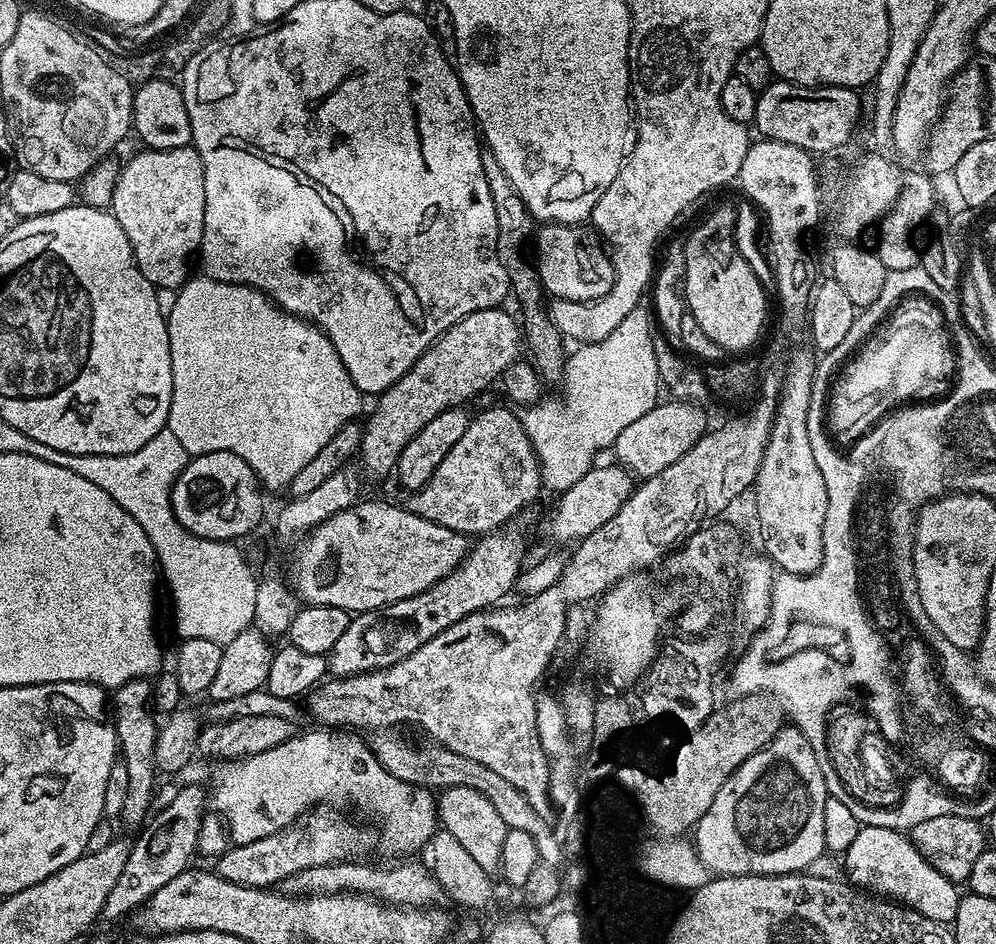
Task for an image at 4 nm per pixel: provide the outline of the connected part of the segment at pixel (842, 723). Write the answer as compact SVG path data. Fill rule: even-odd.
M837 707L827 721L827 763L830 768L830 763L832 763L832 768L836 771L837 776L835 779L868 810L889 810L896 807L901 800L902 790L888 788L882 782L874 780L870 770L862 764L858 764L860 758L856 758L858 754L872 752L872 742L883 742L883 740L885 740L884 734L878 721L859 707Z

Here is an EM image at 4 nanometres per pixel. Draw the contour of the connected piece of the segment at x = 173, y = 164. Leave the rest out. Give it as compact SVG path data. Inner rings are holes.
M195 147L175 148L174 150L140 150L140 153L119 169L110 211L113 218L126 230L126 238L132 247L132 257L142 270L142 274L157 288L181 289L190 279L188 255L200 247L204 229L206 210L206 178L202 158Z

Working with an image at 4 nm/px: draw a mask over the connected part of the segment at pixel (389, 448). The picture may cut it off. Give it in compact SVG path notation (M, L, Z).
M497 306L495 308L487 308L486 310L474 310L474 314L466 314L458 322L454 322L442 333L440 339L434 341L425 352L420 355L414 362L414 366L410 366L410 370L406 374L402 374L402 378L398 378L398 382L394 382L394 386L390 386L386 391L379 393L378 399L380 400L376 404L376 409L372 412L372 417L369 418L368 424L363 425L364 438L360 441L359 455L364 456L364 468L363 471L373 476L374 479L380 480L383 476L391 477L396 470L396 463L398 458L402 454L402 450L406 450L406 442L410 442L410 438L414 438L414 434L418 434L418 430L422 430L422 426L426 426L426 422L430 422L430 418L438 418L438 414L442 414L446 410L451 408L458 408L467 405L475 398L475 395L479 391L486 391L493 387L492 383L496 384L501 379L503 372L511 366L512 363L519 361L522 354L520 354L520 348L522 352L522 331L521 325L518 323L517 317L511 316L508 312L503 312L503 307Z

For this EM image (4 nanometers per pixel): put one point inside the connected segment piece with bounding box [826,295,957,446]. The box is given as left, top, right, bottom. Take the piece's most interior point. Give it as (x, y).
(909, 357)

